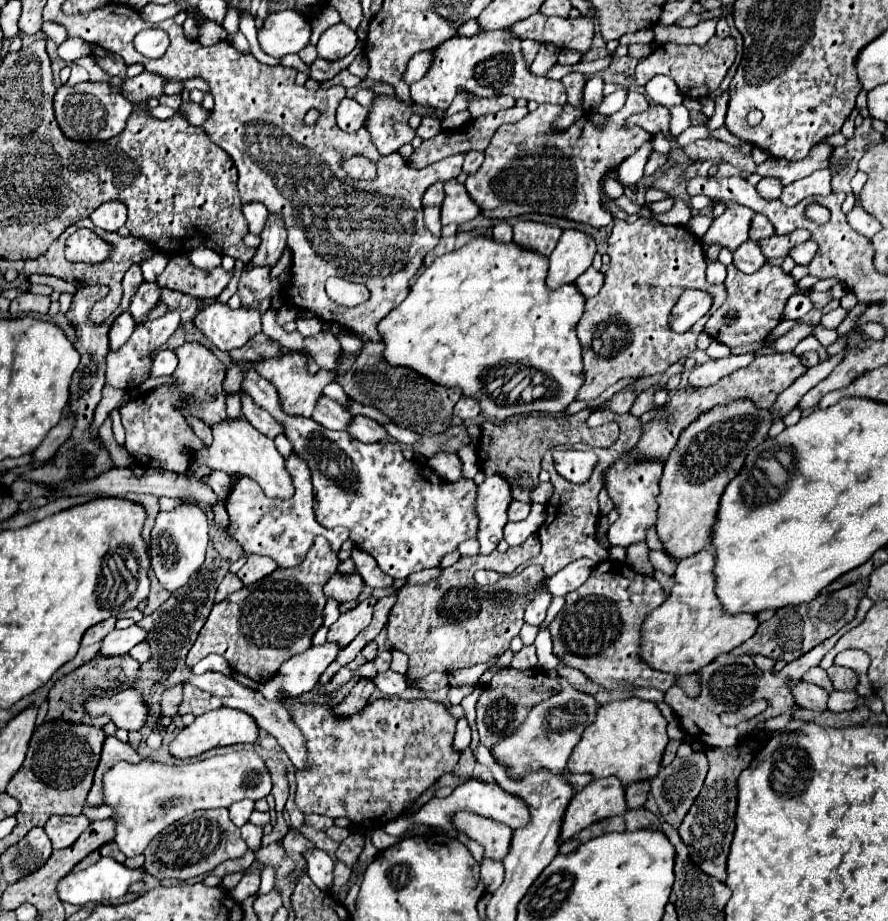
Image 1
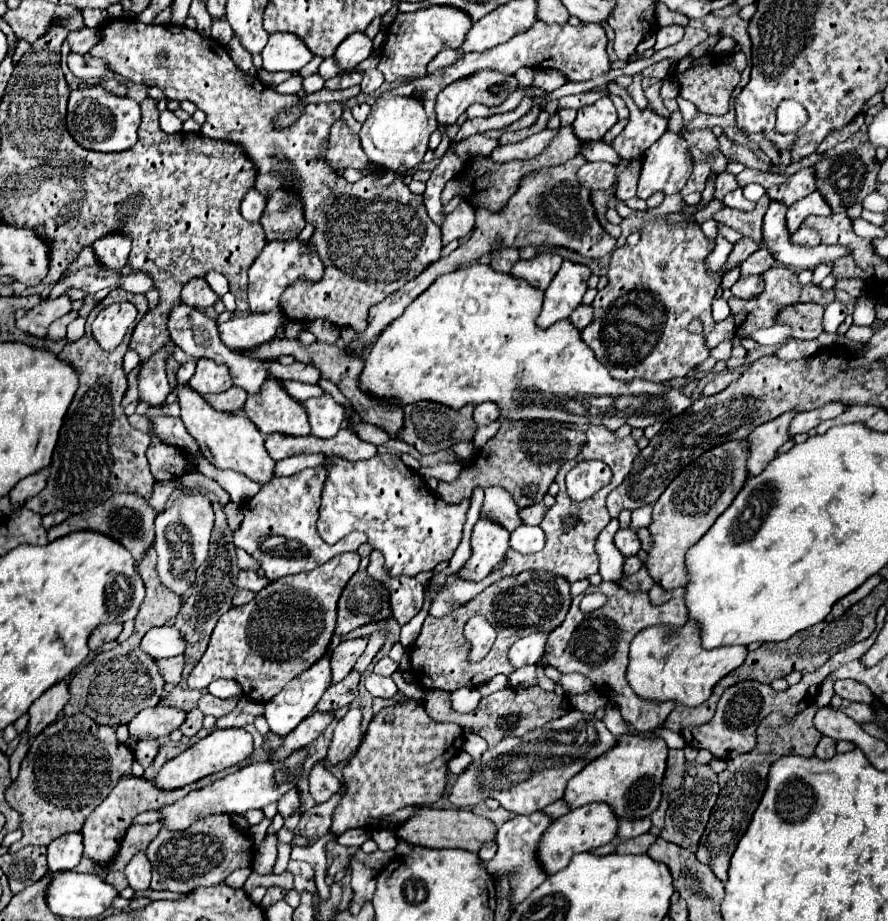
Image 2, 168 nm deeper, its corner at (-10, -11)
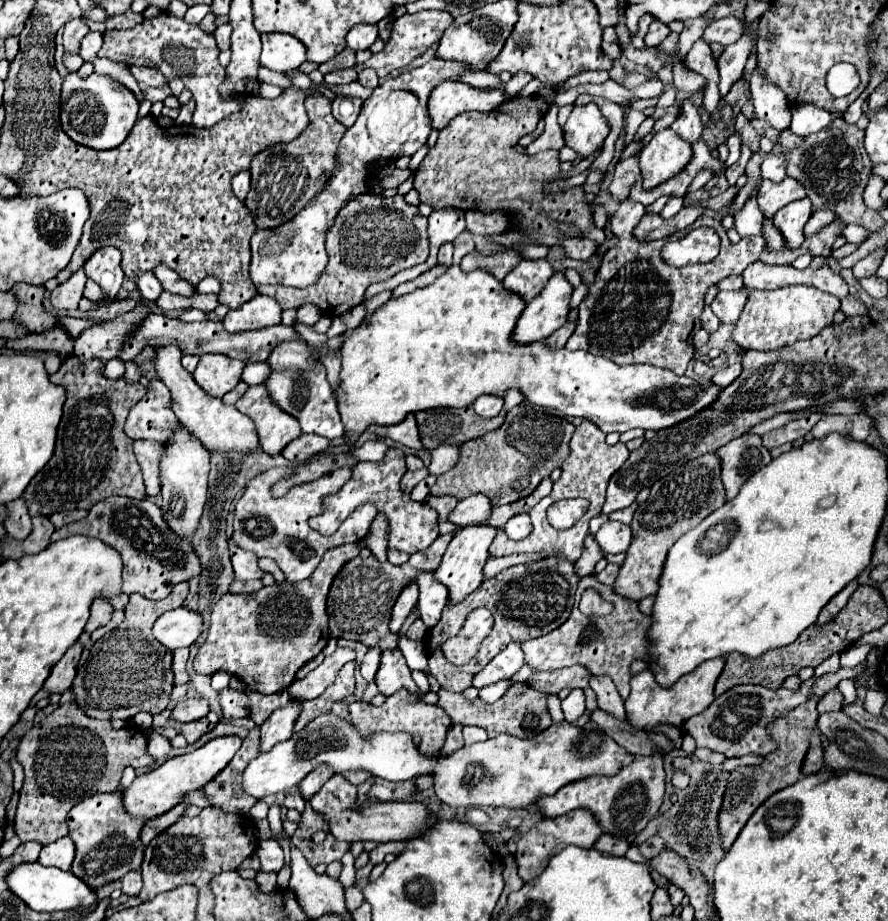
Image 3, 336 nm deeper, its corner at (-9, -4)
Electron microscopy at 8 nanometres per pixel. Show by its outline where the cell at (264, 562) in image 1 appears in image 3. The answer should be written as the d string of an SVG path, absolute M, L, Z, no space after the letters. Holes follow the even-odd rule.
M229 539L229 553L231 553L231 563L235 569L235 579L237 581L249 581L249 579L261 579L265 571L257 565L257 555L249 553L233 543Z

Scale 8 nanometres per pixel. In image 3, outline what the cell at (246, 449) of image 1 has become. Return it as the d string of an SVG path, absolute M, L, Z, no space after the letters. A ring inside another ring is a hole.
M161 345L155 347L155 373L157 377L169 387L171 393L171 407L177 419L209 449L209 451L237 451L237 453L251 453L259 447L255 425L249 417L239 413L233 405L225 405L221 399L211 397L205 393L193 379L189 371L181 365L183 353L175 345Z

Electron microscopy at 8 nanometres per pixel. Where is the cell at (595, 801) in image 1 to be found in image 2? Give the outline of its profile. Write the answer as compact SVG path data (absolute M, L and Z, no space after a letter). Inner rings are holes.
M584 804L582 808L576 808L552 822L552 826L540 840L538 858L542 860L546 872L554 874L566 868L566 864L572 860L574 854L588 852L592 848L608 844L616 838L616 834L618 834L618 816L614 816L610 808L606 808L606 804Z

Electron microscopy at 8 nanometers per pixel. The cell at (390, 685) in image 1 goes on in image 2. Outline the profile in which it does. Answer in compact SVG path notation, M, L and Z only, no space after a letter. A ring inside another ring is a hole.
M370 674L366 678L366 690L378 698L394 698L398 694L394 680L388 676L378 676L378 674Z

